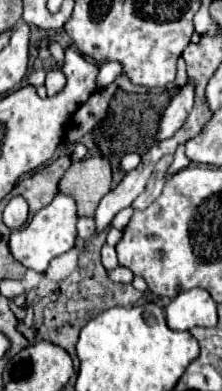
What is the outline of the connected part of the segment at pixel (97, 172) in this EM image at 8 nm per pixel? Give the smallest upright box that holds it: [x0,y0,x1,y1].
[61,157,111,217]

